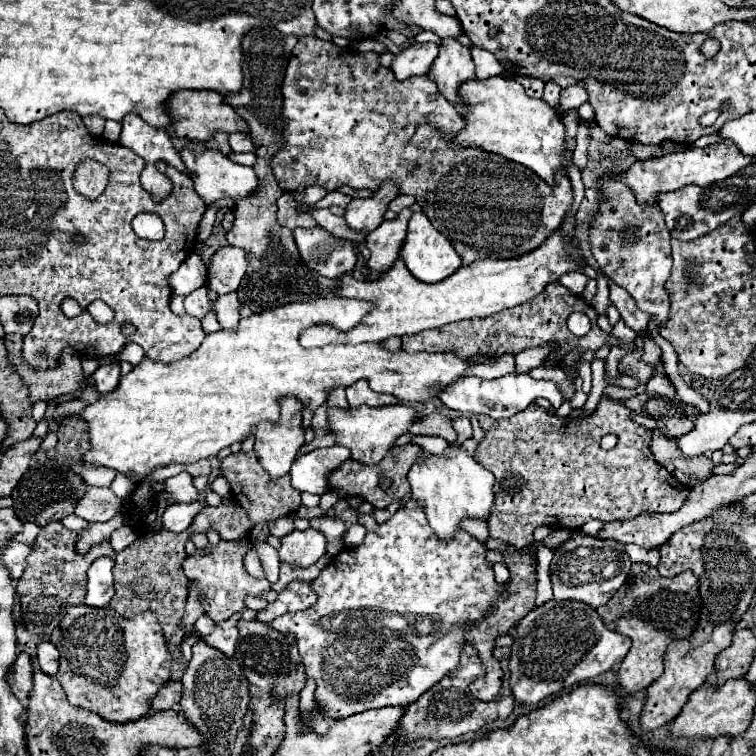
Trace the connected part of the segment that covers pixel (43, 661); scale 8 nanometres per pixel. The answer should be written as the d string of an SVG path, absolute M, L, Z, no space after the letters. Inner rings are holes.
M43 641L37 647L37 661L39 661L39 669L47 675L55 675L55 671L59 671L59 651L53 643Z

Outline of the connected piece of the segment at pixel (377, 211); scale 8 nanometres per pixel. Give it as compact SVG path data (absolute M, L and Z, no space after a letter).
M383 183L371 199L353 199L345 209L347 225L357 233L371 233L383 221L387 203L399 195L395 183Z

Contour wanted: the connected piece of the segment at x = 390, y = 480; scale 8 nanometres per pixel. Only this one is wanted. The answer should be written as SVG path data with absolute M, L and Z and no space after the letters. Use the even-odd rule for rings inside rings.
M407 443L401 447L395 447L395 451L389 451L387 457L379 463L379 465L363 465L359 461L345 461L341 463L339 469L329 473L329 489L337 491L339 497L359 497L365 499L367 503L371 503L375 509L387 509L393 501L403 499L409 493L409 481L407 481L407 473L411 469L413 463L419 461L419 457L423 455L423 447L415 445L415 443Z

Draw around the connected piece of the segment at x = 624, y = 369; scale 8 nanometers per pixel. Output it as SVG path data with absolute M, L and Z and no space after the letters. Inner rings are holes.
M637 337L635 343L637 343L637 349L635 349L633 353L625 355L625 357L619 361L619 371L621 371L621 373L627 373L627 375L631 375L631 377L635 377L635 379L639 379L641 383L647 383L649 377L653 375L653 367L645 365L645 363L641 361L643 339Z

